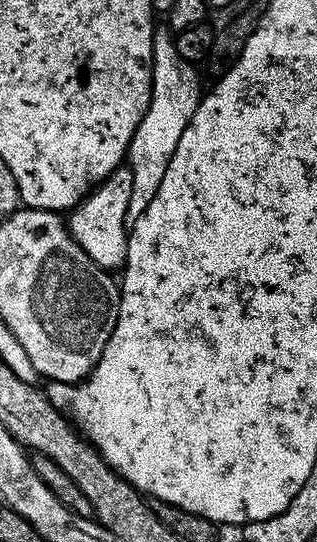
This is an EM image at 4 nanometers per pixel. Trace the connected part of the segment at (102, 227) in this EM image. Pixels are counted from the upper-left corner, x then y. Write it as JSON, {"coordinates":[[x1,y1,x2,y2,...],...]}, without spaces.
{"coordinates":[[121,166,106,180,96,184,91,193,73,209,69,216,71,237,89,254,97,266,108,270,122,269,127,263,127,234,129,231,129,198,133,194,133,174,130,167]]}

